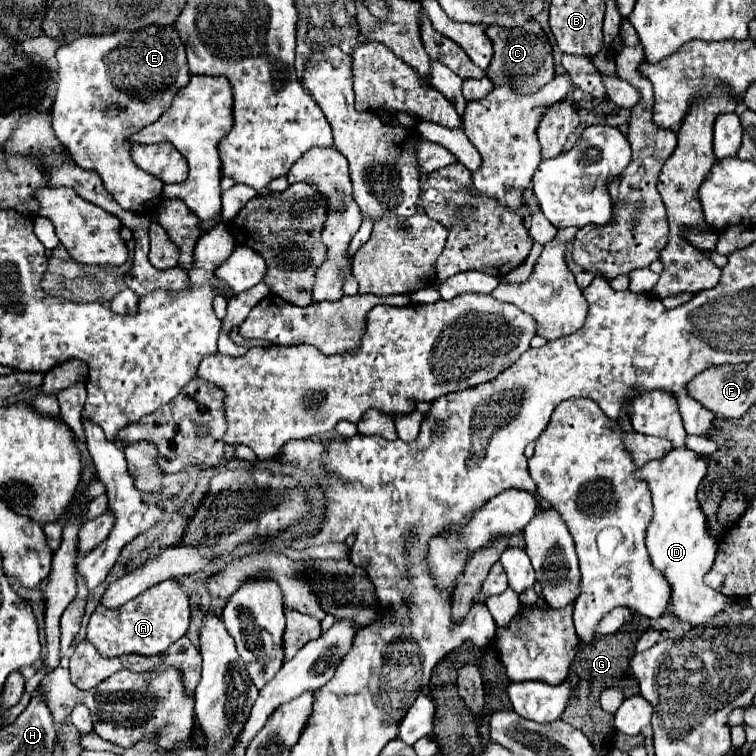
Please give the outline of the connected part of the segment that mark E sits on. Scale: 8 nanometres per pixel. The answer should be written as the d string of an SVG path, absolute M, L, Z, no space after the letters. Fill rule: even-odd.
M147 26L139 32L119 30L113 34L89 34L77 38L71 44L61 46L57 50L57 62L59 62L59 82L53 102L53 130L59 142L71 152L73 160L81 168L95 170L101 176L103 186L123 210L145 214L149 200L161 200L163 184L157 176L145 172L133 162L129 138L141 128L157 122L159 116L167 112L177 92L189 84L191 72L187 66L185 44L179 32L173 26L167 28ZM113 106L123 106L123 110L117 116L111 116L107 112Z

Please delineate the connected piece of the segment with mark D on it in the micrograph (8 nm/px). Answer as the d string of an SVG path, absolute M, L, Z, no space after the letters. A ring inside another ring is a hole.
M681 448L671 450L659 460L647 462L637 472L637 476L649 482L653 494L655 516L647 530L647 548L653 566L665 572L673 588L669 612L673 612L681 622L691 622L693 626L707 626L709 620L731 602L731 598L725 598L703 582L703 576L713 566L717 554L717 540L705 534L707 518L695 498L697 486L705 476L705 468L707 458L695 454L693 450Z

